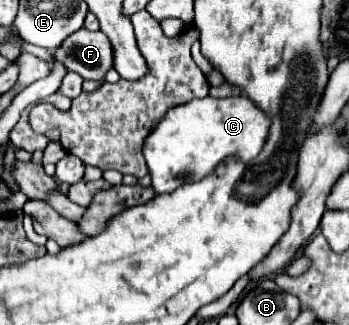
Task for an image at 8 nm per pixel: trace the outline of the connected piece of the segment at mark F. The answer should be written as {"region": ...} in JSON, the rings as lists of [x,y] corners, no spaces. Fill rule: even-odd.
{"region":[[[85,28],[71,34],[57,50],[55,60],[59,60],[69,72],[77,72],[83,78],[101,82],[105,72],[113,66],[113,50],[109,38],[99,32],[89,32]]]}

